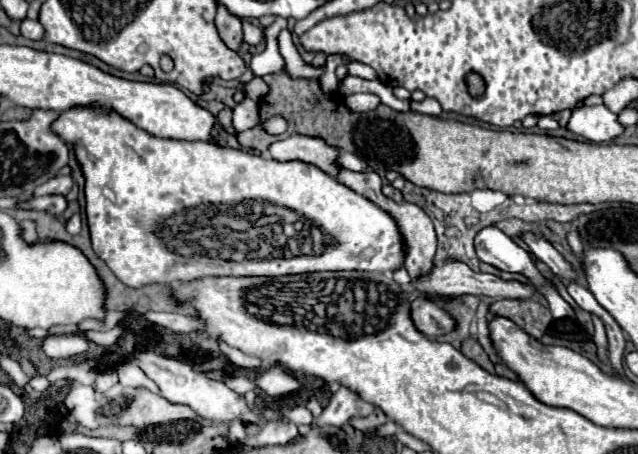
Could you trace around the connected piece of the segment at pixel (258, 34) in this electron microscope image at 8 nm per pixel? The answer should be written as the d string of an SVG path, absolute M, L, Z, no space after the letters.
M242 21L244 25L244 41L250 45L258 45L264 39L264 27L254 25L250 21Z

